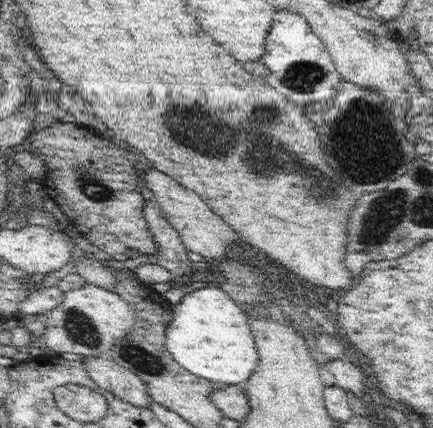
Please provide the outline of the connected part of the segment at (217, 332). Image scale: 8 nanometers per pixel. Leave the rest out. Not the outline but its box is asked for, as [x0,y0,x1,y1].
[166,286,259,385]

